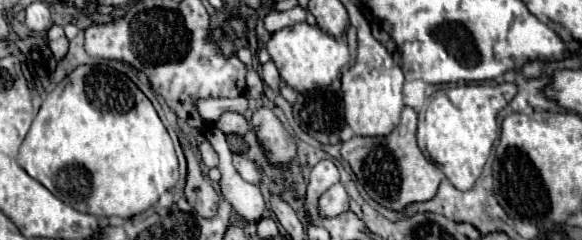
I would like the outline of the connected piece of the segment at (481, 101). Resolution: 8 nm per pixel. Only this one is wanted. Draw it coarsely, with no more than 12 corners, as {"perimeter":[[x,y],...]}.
{"perimeter":[[513,83],[457,85],[419,111],[419,149],[469,191]]}

